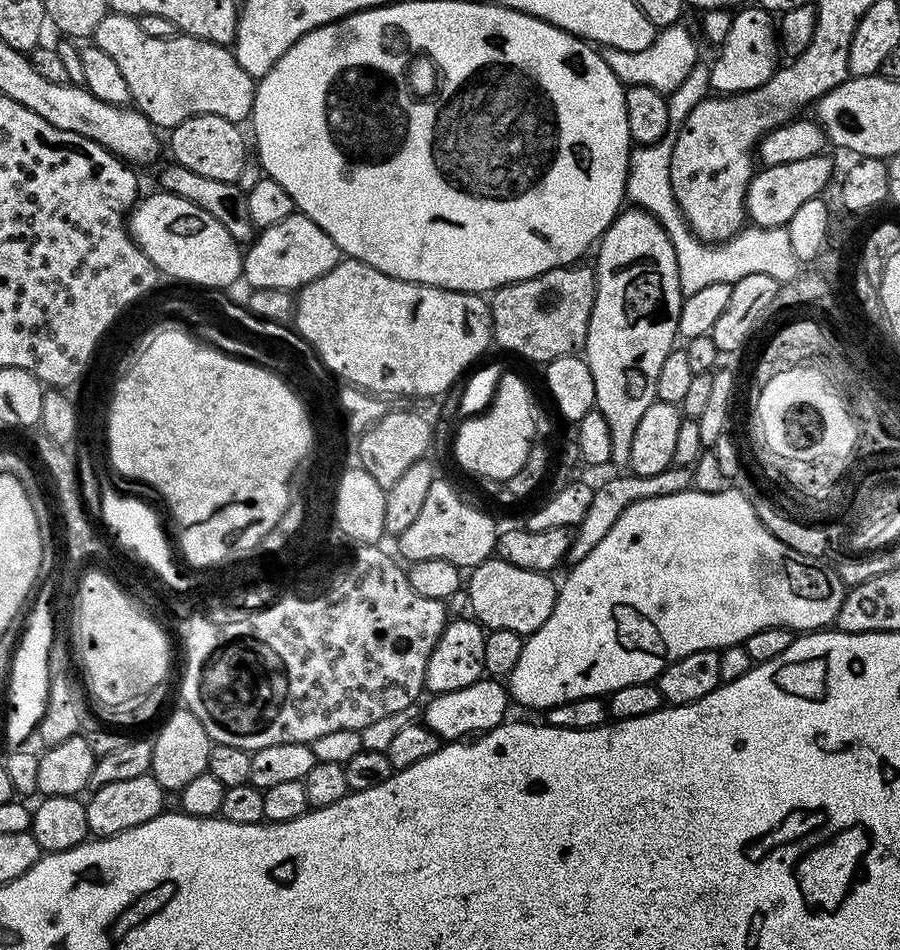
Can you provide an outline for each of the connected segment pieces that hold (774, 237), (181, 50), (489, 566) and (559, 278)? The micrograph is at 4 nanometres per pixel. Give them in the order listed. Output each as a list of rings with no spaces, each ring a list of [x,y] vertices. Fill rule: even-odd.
[[[667,135],[658,143],[635,147],[629,155],[627,199],[653,217],[667,232],[678,258],[679,286],[685,297],[695,294],[710,284],[734,284],[747,274],[770,274],[781,284],[791,283],[800,273],[800,261],[790,245],[787,227],[758,228],[746,226],[731,239],[718,245],[705,244],[693,235],[679,213],[677,200],[670,186],[670,154],[675,137]]]
[[[115,14],[104,16],[102,22],[98,22],[94,42],[106,54],[110,54],[110,58],[114,58],[118,70],[122,70],[122,78],[126,78],[126,86],[130,86],[132,104],[157,129],[171,130],[191,116],[214,114],[237,122],[252,115],[257,81],[246,74],[242,66],[238,66],[235,51],[231,47],[183,34],[151,37],[141,29],[136,18]]]
[[[489,558],[471,569],[466,580],[466,592],[468,588],[468,604],[472,607],[471,615],[485,629],[514,630],[522,637],[529,637],[537,632],[550,618],[554,610],[557,581],[552,581],[551,575],[534,570],[522,570],[522,566],[514,566],[510,562],[499,558]]]
[[[580,267],[555,268],[549,272],[543,272],[541,276],[495,289],[490,296],[493,341],[497,345],[500,343],[508,352],[517,352],[528,360],[541,360],[541,362],[579,353],[584,347],[586,330],[590,324],[590,310],[594,306],[596,293],[595,271],[591,267]]]

